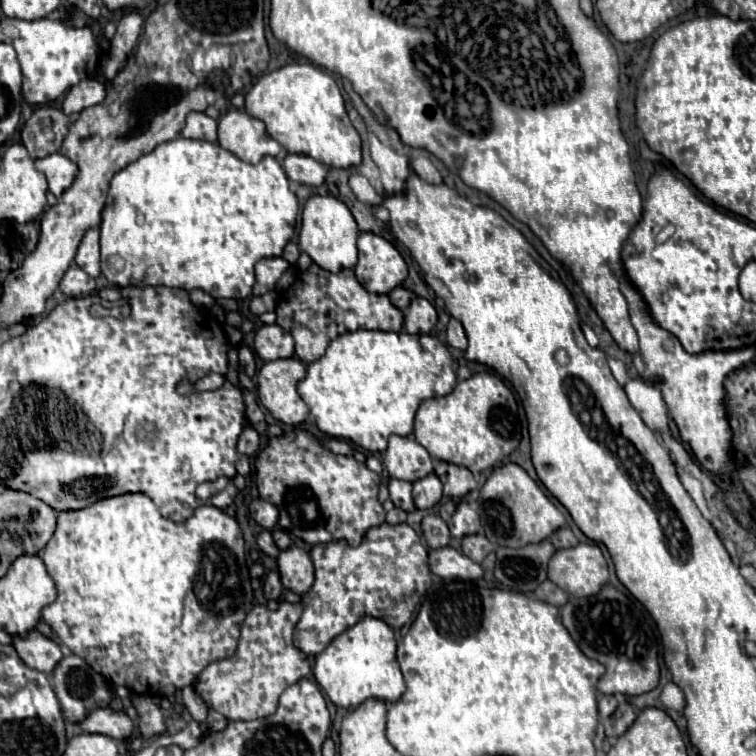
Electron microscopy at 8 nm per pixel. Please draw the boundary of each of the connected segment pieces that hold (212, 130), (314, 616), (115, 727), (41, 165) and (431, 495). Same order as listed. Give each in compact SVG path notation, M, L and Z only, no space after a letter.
M190 113L182 137L200 137L200 141L216 141L216 121L204 113Z
M408 523L378 525L370 529L354 549L344 541L314 545L310 559L316 569L316 581L312 589L302 595L300 603L304 613L294 629L294 645L306 655L322 653L336 635L352 625L350 605L362 605L358 617L368 615L382 619L392 629L404 627L432 585L428 549Z
M94 709L92 713L88 713L80 723L78 723L80 731L86 733L100 733L112 739L126 739L132 735L132 719L124 713L112 711L108 709Z
M52 153L48 157L36 159L36 169L46 175L48 189L56 197L60 197L66 189L70 189L72 183L74 183L74 179L76 179L76 175L78 175L76 163L72 163L62 153Z
M430 473L428 477L414 483L412 495L418 509L432 509L442 499L442 481Z

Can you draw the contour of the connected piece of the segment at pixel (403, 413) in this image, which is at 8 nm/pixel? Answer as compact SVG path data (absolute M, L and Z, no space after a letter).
M354 331L330 341L326 353L308 365L308 375L300 381L298 393L310 409L320 431L330 437L352 441L368 453L386 451L390 435L408 437L414 431L414 415L422 401L444 397L456 387L456 367L444 343L432 335L410 335L404 331Z

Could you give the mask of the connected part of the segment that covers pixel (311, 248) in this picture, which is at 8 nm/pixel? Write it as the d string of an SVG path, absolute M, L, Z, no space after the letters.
M314 195L306 201L306 205L302 209L302 227L300 227L298 245L322 269L328 269L332 273L352 269L356 265L356 257L358 257L358 249L356 249L358 235L360 235L360 231L356 227L356 221L354 221L350 209L336 197Z

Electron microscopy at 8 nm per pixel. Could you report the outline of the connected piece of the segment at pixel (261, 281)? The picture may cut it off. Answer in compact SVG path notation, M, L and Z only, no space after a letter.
M270 257L262 259L256 263L256 285L254 285L254 295L264 295L272 291L282 277L282 273L290 267L288 261L282 257Z

